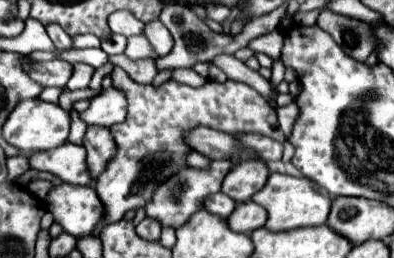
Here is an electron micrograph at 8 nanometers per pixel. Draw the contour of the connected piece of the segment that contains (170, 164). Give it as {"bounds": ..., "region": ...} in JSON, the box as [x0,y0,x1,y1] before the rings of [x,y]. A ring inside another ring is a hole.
{"bounds":[93,66,285,236],"region":[[[115,66],[113,86],[125,92],[129,102],[129,116],[125,122],[113,124],[111,128],[117,150],[115,156],[107,162],[105,172],[97,178],[95,190],[105,206],[105,218],[93,232],[95,236],[99,236],[99,230],[105,224],[121,220],[127,210],[145,206],[165,180],[187,168],[185,158],[193,150],[185,142],[185,132],[197,126],[209,126],[229,134],[257,132],[277,142],[285,140],[271,104],[243,82],[207,80],[203,86],[193,88],[175,80],[167,80],[161,86],[153,86],[135,82],[123,68]]]}

